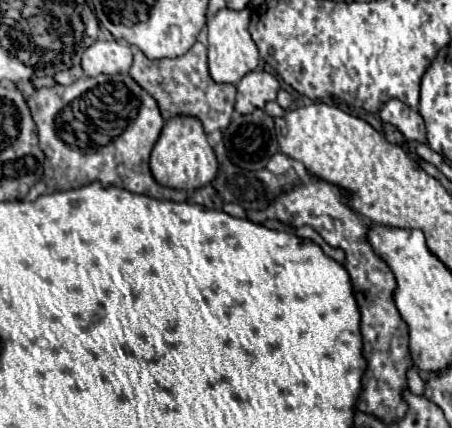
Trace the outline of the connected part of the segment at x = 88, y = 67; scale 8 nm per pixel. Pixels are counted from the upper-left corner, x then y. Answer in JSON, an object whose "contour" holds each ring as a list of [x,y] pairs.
{"contour":[[[95,41],[91,47],[85,49],[81,59],[81,67],[89,77],[101,73],[105,75],[127,73],[131,63],[133,63],[131,47],[117,41]]]}

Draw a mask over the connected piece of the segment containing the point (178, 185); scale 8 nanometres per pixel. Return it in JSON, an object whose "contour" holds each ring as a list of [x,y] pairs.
{"contour":[[[173,117],[165,121],[165,127],[151,151],[151,173],[159,185],[173,187],[173,189],[201,189],[213,181],[217,175],[217,159],[207,143],[203,125],[195,117]]]}

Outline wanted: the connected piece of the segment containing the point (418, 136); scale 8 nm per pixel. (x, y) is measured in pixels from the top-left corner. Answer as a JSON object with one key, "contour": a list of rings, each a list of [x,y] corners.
{"contour":[[[391,99],[391,101],[381,109],[379,115],[381,115],[381,119],[383,119],[385,123],[391,123],[393,127],[397,127],[407,141],[419,141],[419,143],[425,143],[425,141],[427,141],[423,117],[419,115],[419,111],[411,109],[411,107],[405,105],[403,101]]]}

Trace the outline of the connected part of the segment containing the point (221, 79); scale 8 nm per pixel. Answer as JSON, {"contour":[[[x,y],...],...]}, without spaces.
{"contour":[[[245,7],[241,11],[221,9],[207,23],[209,27],[209,71],[215,83],[239,83],[243,75],[257,69],[259,49],[249,35],[249,15],[251,11]]]}

